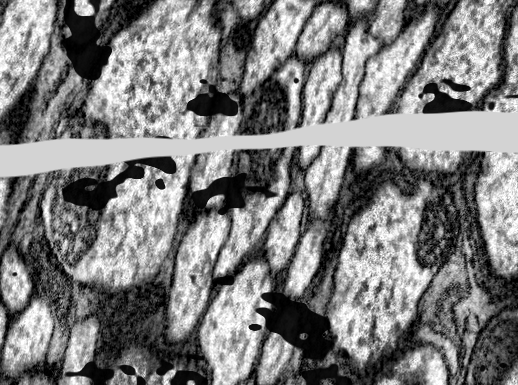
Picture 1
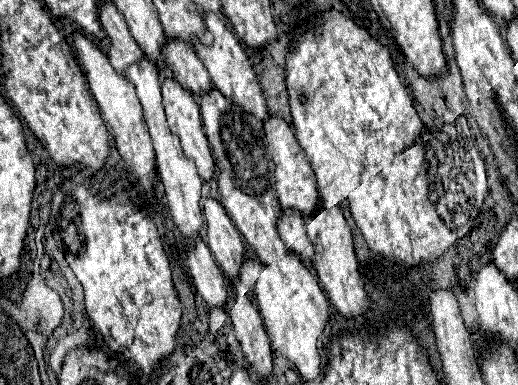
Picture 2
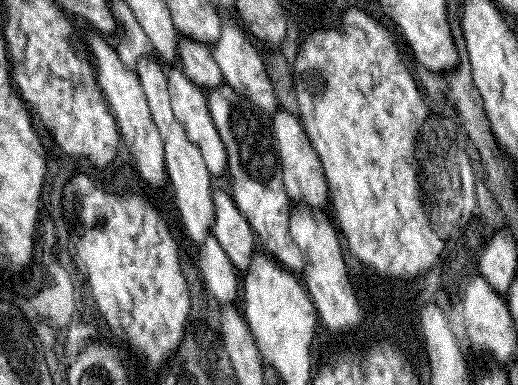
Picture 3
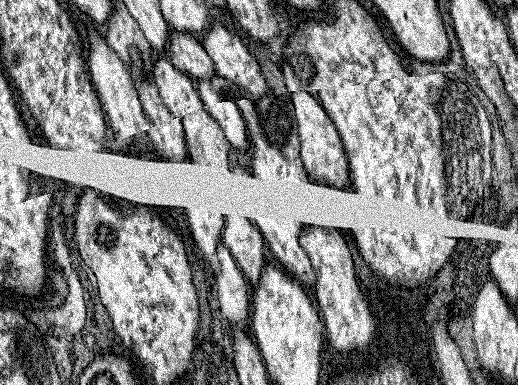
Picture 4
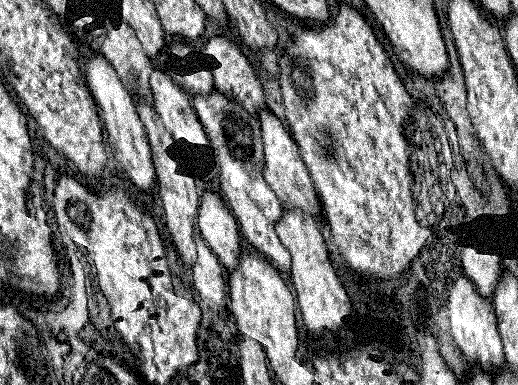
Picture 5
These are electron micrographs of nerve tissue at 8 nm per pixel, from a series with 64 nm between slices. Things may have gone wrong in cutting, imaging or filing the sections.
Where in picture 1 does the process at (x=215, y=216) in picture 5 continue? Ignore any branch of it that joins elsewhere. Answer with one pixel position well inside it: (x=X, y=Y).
(x=281, y=239)

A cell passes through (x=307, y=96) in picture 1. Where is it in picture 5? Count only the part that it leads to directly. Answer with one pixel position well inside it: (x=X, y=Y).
(x=174, y=108)

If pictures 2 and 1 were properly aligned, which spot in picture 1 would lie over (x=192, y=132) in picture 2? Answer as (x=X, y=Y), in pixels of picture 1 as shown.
(x=314, y=109)

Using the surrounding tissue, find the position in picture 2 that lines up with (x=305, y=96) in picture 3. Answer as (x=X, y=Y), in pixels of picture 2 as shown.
(x=295, y=106)

